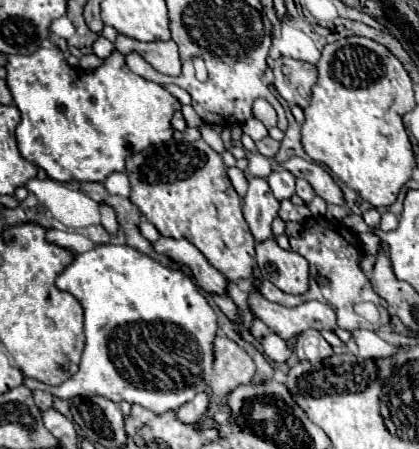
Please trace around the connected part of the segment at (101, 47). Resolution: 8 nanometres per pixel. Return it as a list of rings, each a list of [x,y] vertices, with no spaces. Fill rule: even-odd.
[[[99,36],[99,40],[93,44],[93,52],[99,56],[99,58],[107,58],[111,52],[113,52],[113,42],[109,42],[107,38]]]

